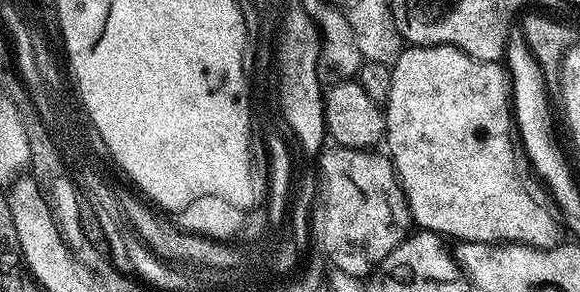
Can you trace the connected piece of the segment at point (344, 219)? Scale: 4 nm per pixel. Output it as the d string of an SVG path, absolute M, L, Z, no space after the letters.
M333 144L322 149L319 157L325 203L313 215L312 237L320 253L326 259L329 257L334 267L358 276L371 275L411 230L409 205L392 161L384 153L373 153L377 152Z

